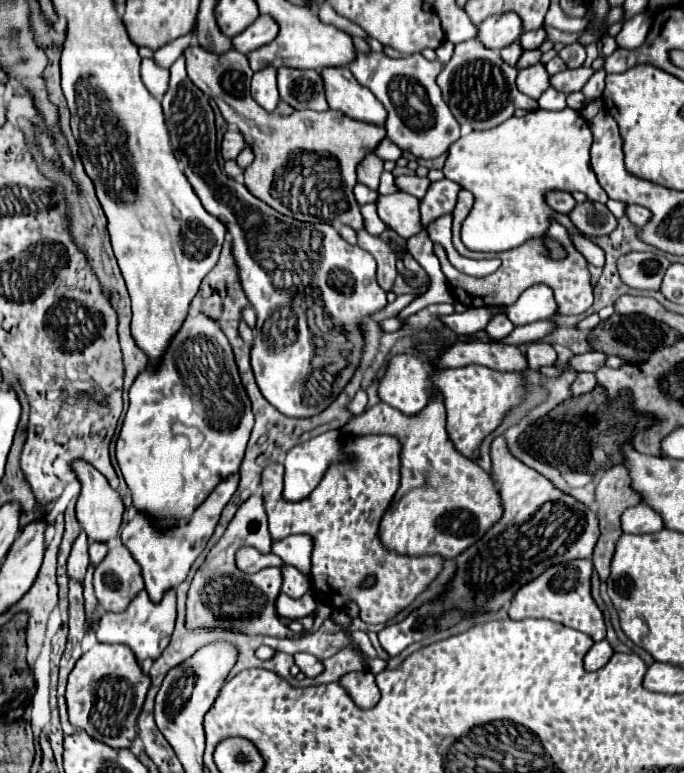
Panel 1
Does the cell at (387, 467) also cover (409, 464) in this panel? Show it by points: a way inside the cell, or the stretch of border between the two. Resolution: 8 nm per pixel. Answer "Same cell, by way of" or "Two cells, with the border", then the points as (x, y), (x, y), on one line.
Two cells, with the border (344, 436), (390, 435), (397, 437), (398, 442), (401, 444), (399, 488), (379, 523), (379, 537), (384, 547)

